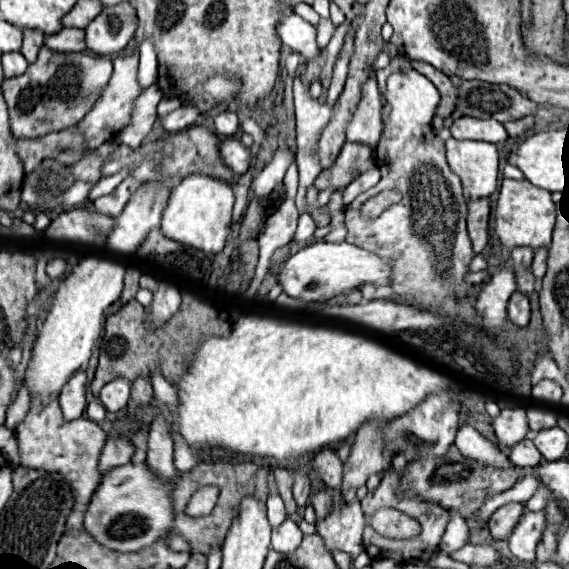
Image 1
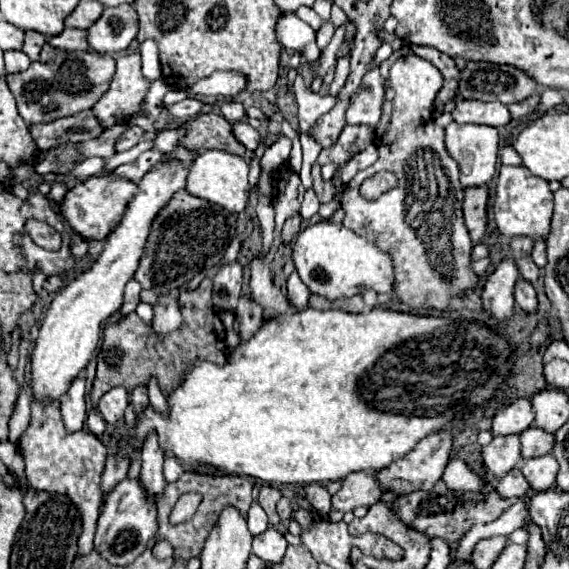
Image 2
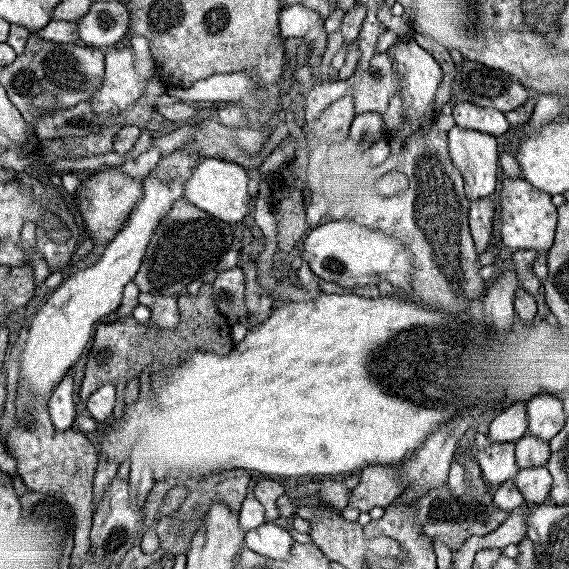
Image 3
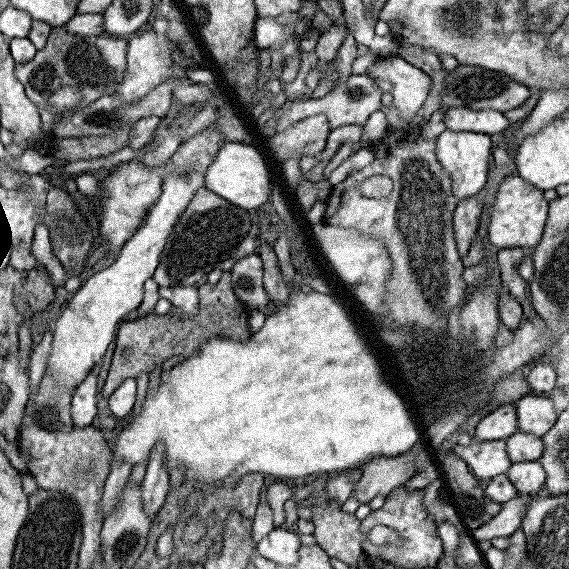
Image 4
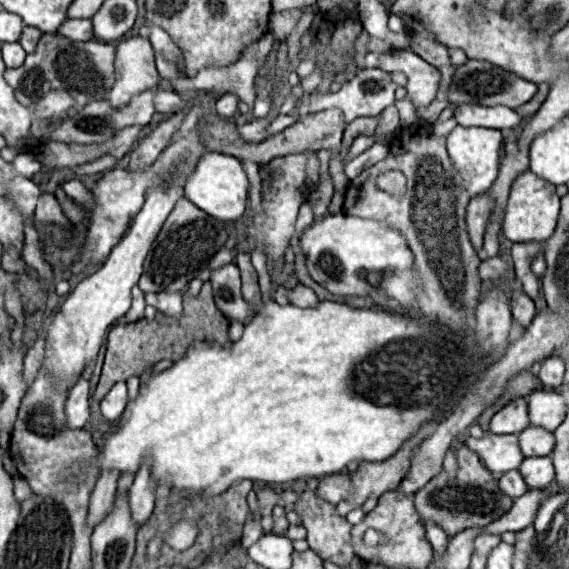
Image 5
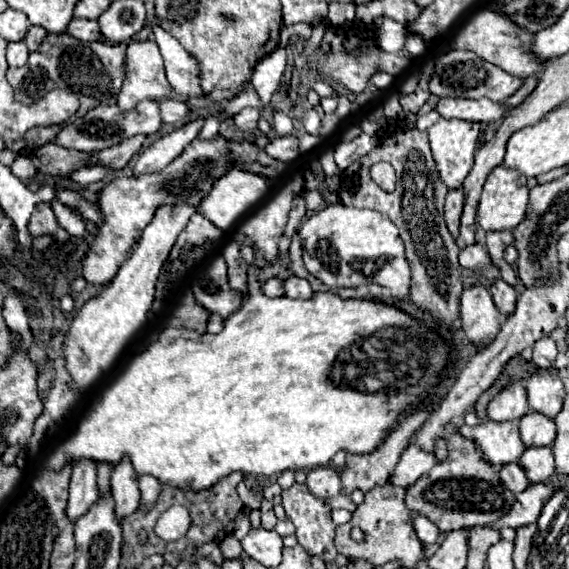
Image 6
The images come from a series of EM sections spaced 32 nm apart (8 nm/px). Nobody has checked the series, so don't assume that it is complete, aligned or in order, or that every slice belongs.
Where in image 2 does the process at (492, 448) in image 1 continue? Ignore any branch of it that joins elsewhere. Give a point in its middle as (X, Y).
(458, 476)

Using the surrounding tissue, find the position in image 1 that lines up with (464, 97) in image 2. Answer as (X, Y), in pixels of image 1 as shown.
(460, 114)

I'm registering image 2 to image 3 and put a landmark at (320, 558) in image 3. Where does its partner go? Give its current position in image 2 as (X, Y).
(310, 560)

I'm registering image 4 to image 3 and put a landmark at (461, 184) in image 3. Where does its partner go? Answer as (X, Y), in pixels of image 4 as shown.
(450, 182)

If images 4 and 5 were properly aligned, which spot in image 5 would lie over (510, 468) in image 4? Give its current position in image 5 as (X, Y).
(521, 463)

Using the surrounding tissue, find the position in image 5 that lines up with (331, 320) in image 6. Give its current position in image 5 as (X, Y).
(341, 332)

